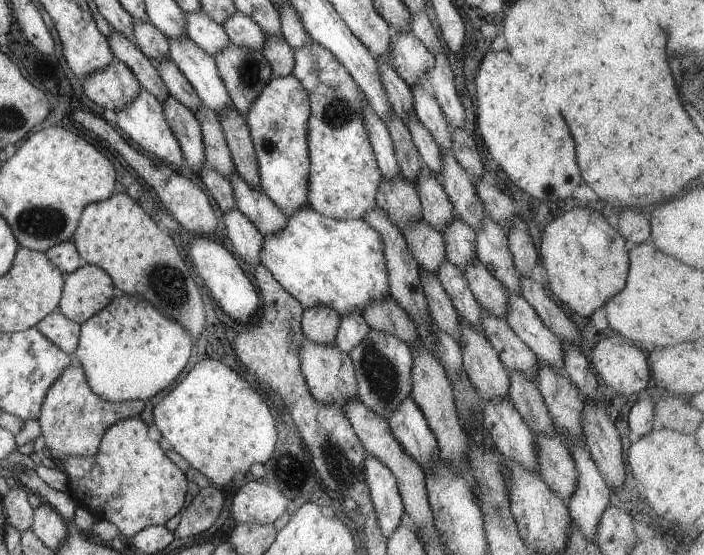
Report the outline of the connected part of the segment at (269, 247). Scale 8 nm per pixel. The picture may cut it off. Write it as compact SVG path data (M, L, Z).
M304 206L288 217L284 230L263 238L261 263L304 309L326 306L342 318L389 295L384 242L366 221L334 220Z

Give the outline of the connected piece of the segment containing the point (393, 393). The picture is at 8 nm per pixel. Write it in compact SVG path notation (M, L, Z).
M370 329L366 338L349 354L355 366L357 378L357 397L360 402L370 408L374 414L382 418L390 418L398 404L408 398L412 392L413 358L411 348L396 336Z

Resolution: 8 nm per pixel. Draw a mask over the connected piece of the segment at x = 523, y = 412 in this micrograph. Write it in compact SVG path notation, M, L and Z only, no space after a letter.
M508 371L508 374L510 374L508 391L510 404L518 410L528 428L534 434L544 434L548 438L556 436L552 418L535 382L530 382L522 372Z

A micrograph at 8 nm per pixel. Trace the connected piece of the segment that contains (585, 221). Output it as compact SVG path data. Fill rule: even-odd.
M573 207L554 218L542 233L542 242L539 245L540 266L544 272L537 274L542 279L551 297L558 302L568 313L580 314L589 318L595 310L602 308L610 298L624 290L629 271L629 251L626 249L626 240L613 228L600 211Z

